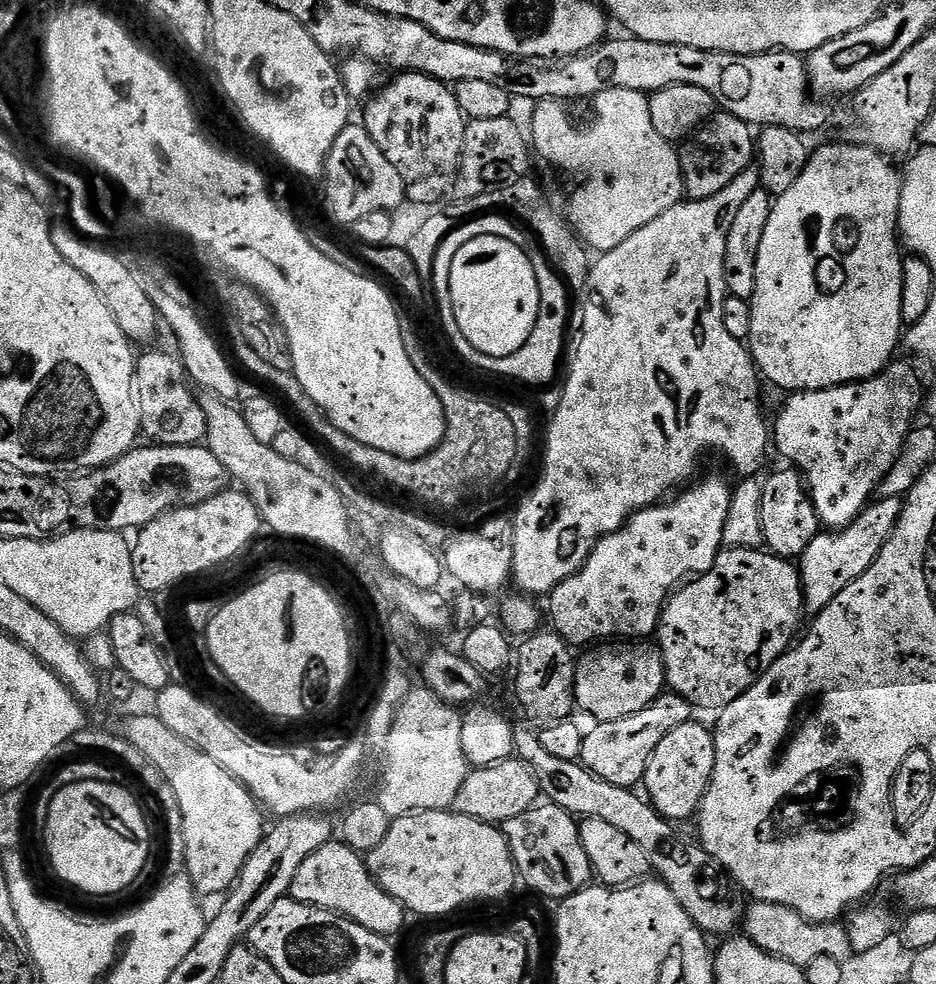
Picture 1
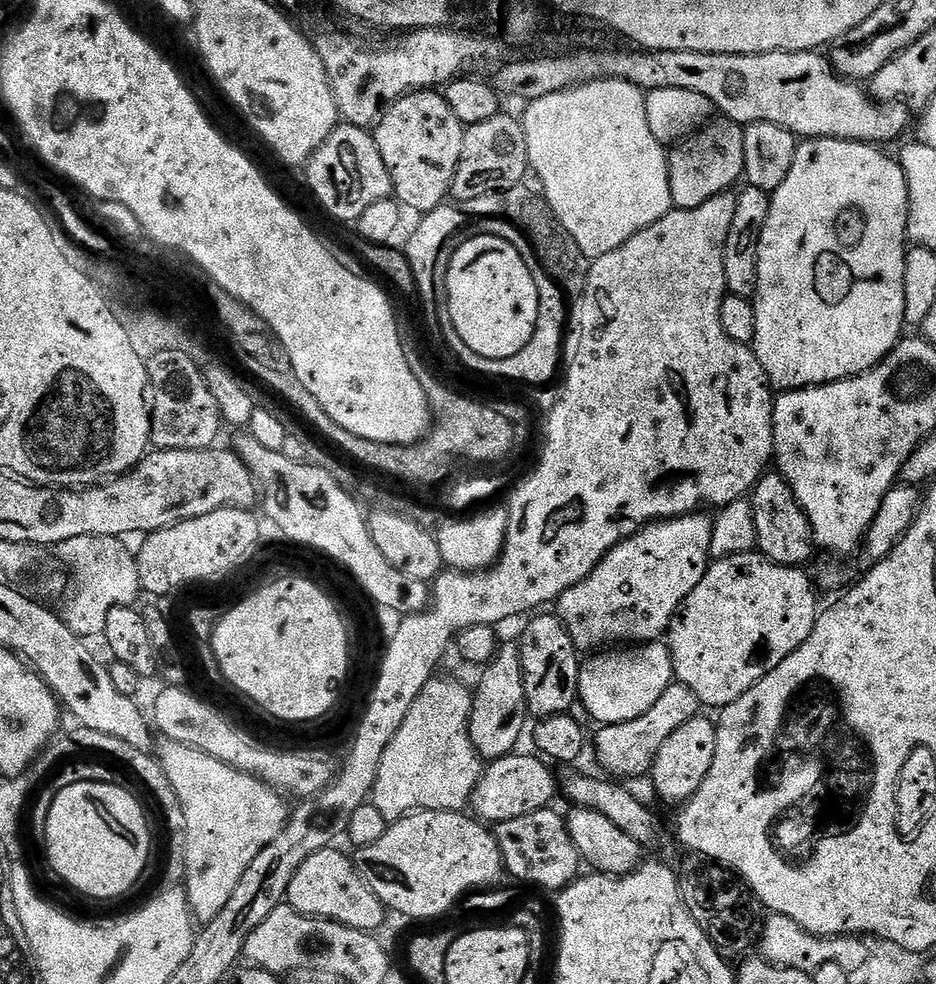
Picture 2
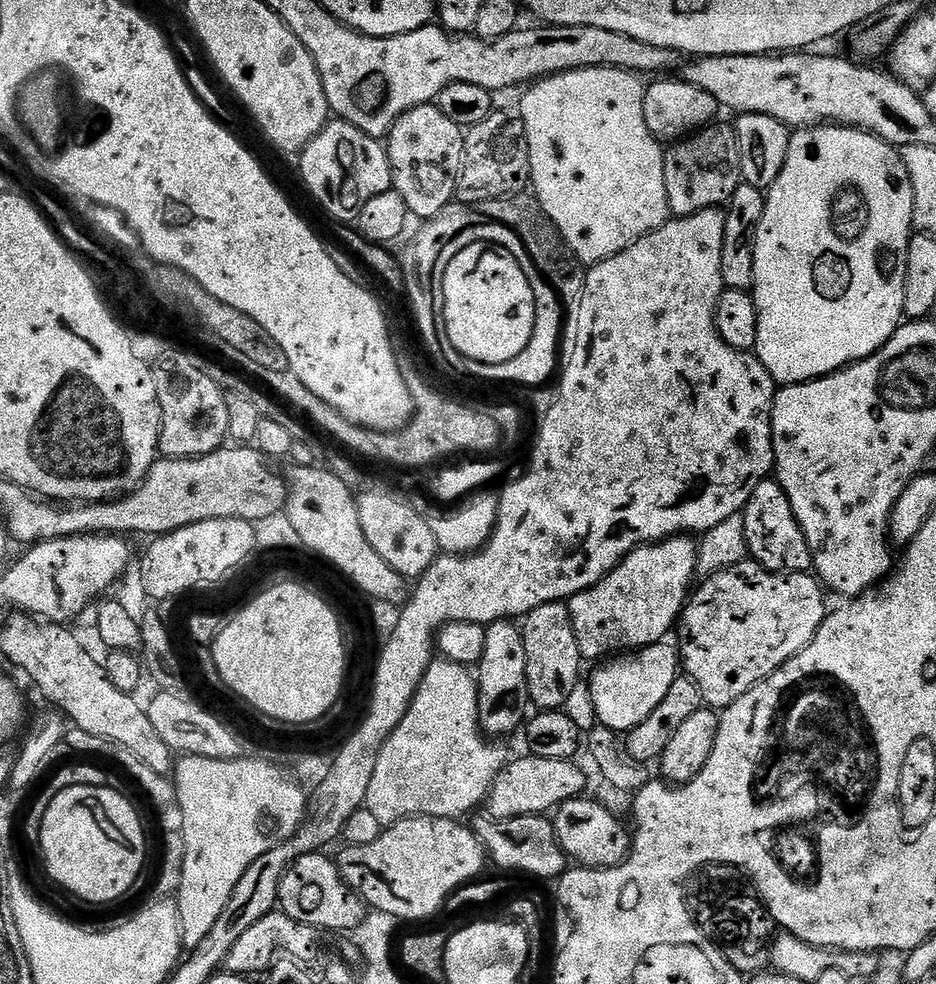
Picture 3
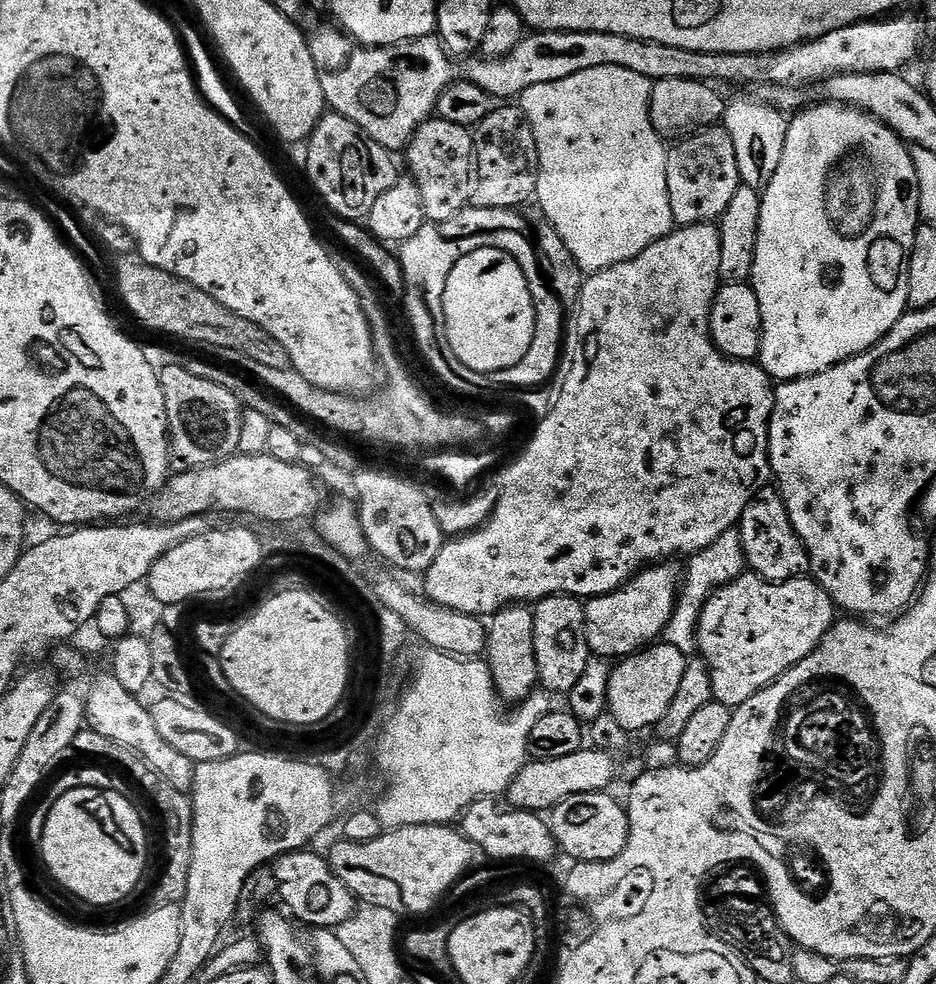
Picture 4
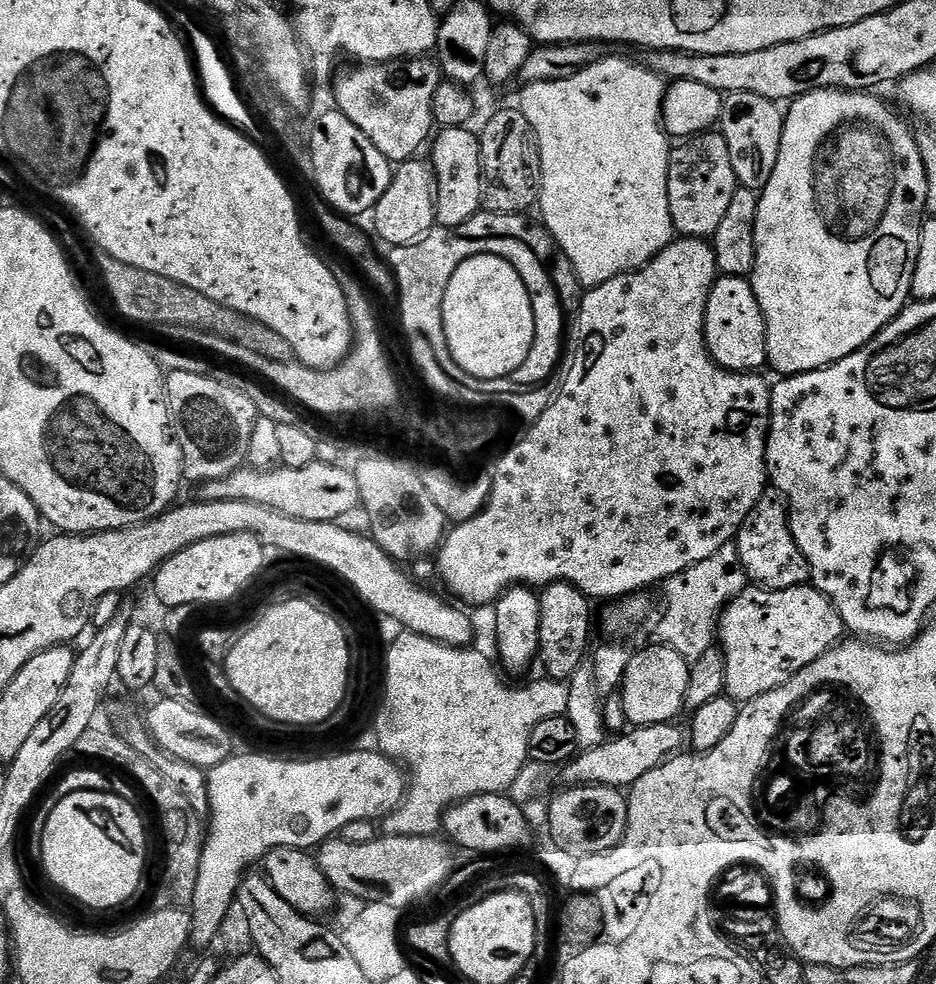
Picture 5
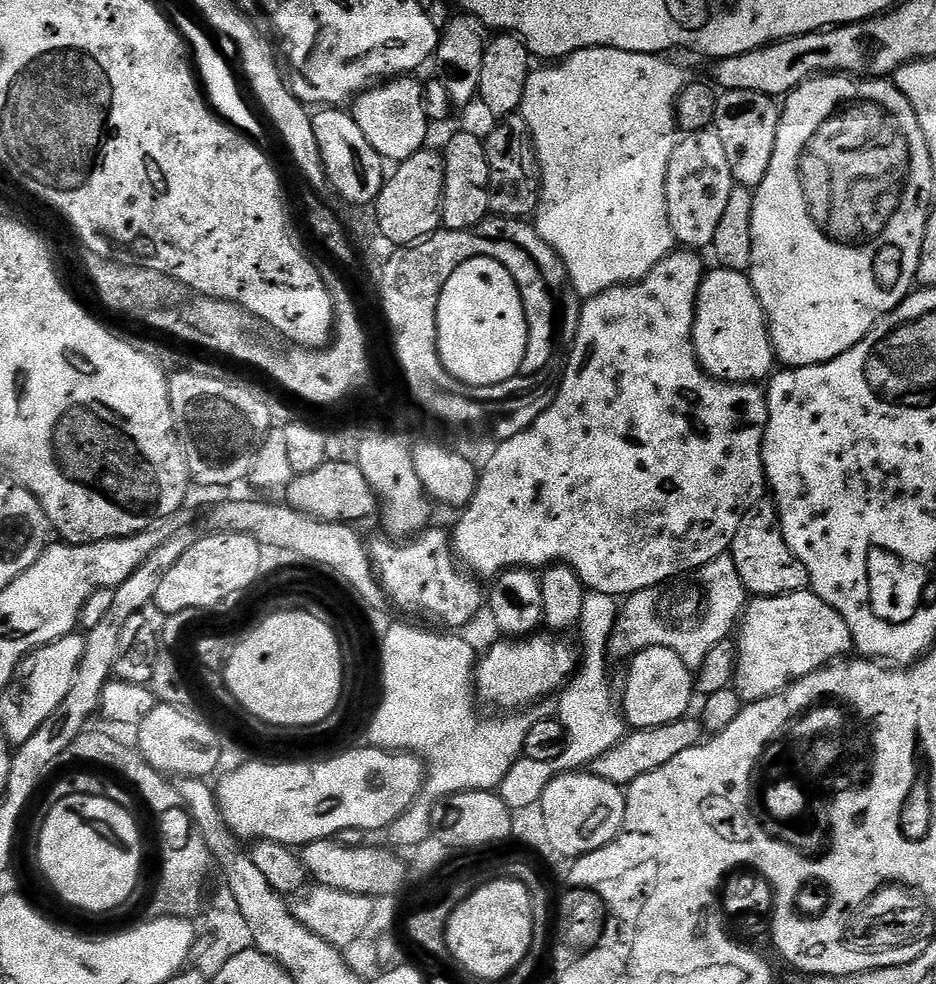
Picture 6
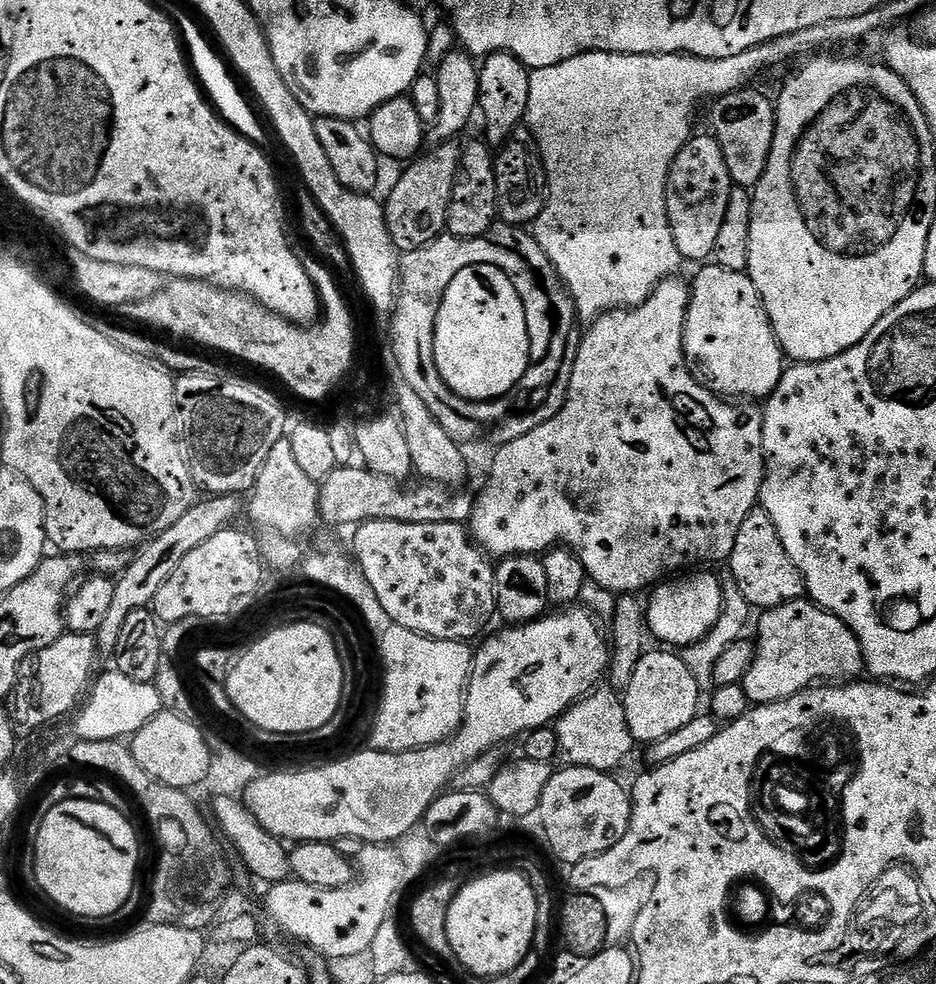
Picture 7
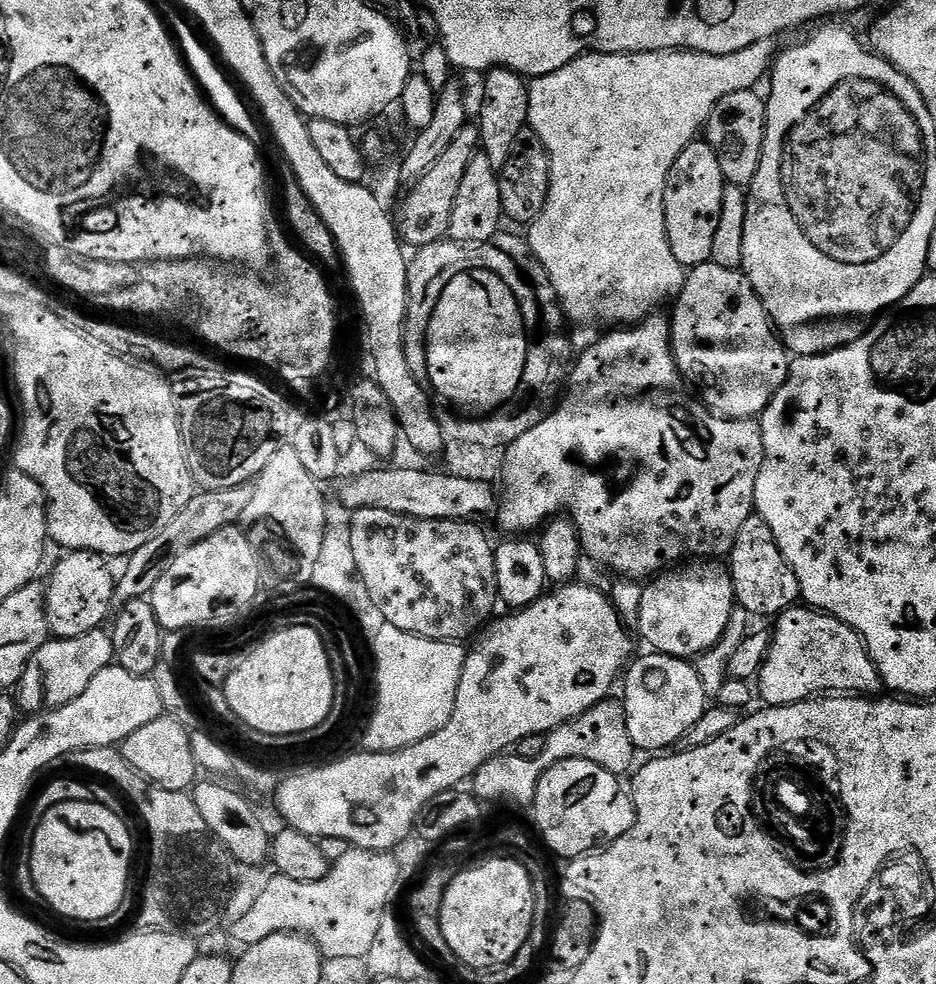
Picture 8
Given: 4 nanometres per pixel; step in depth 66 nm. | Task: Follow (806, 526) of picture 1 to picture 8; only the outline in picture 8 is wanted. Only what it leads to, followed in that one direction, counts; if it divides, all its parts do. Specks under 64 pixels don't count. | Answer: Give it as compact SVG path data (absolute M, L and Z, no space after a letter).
M753 514L746 518L742 530L738 530L738 542L734 542L730 557L730 571L735 603L753 617L775 618L801 599L794 570L786 562L782 550L778 550L778 542L770 526L766 526L766 522L758 515Z

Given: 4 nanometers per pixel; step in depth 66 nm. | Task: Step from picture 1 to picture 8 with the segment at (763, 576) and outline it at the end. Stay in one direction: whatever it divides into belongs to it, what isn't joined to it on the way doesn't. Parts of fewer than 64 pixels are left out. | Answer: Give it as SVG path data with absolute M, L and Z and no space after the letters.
M793 606L775 617L774 624L776 624L776 629L771 629L770 632L772 645L768 647L768 656L765 658L764 664L760 668L760 675L758 677L758 696L759 699L760 696L764 699L763 703L765 705L773 708L780 708L783 704L797 704L803 700L813 699L821 694L876 694L879 693L876 691L881 691L882 681L880 679L880 672L876 668L876 663L870 658L868 647L864 645L864 639L861 638L853 628L846 626L838 618L829 616L827 612L818 612L815 608Z

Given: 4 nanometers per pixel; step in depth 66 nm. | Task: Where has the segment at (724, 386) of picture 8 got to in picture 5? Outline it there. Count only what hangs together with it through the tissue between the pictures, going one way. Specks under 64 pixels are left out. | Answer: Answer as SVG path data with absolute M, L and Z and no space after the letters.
M721 275L710 290L704 315L704 341L713 362L721 364L729 372L755 373L760 367L768 364L768 343L766 342L766 322L762 310L758 306L758 298L754 294L751 283L742 276Z

